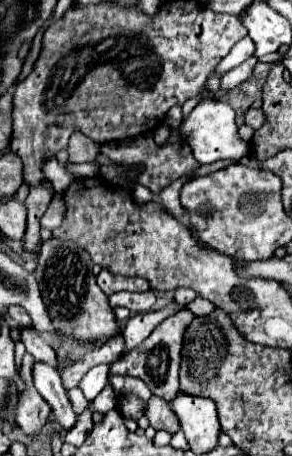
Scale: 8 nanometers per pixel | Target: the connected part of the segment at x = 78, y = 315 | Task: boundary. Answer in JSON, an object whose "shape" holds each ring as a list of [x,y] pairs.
{"shape":[[[52,238],[40,248],[38,268],[34,276],[40,284],[40,294],[48,308],[52,326],[58,330],[58,334],[78,342],[100,344],[104,340],[110,340],[112,336],[122,334],[122,330],[116,322],[112,306],[108,304],[108,296],[96,284],[92,266],[94,264],[88,252],[84,252],[72,242]]]}

